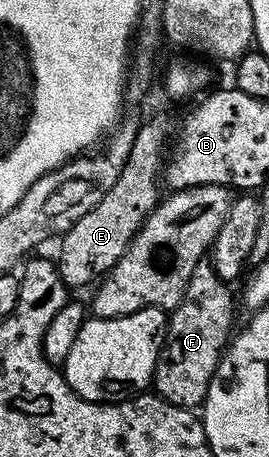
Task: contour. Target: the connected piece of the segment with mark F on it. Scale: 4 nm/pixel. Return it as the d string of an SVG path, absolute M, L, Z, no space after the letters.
M209 262L200 263L196 270L192 270L192 278L188 278L182 300L169 313L166 338L154 367L153 391L168 403L191 410L205 404L220 353L232 336L230 327L234 324L236 296L230 293L230 288L231 285L218 277Z

